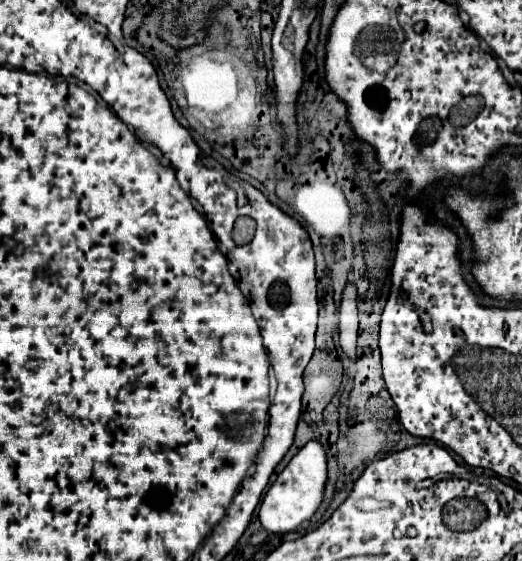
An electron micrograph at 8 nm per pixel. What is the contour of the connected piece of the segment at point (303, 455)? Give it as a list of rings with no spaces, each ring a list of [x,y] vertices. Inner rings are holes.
[[[318,441],[306,443],[296,457],[288,463],[288,467],[278,475],[276,483],[268,489],[262,505],[260,505],[260,521],[264,529],[272,533],[294,531],[302,521],[310,519],[318,505],[322,503],[326,481],[326,453]]]

